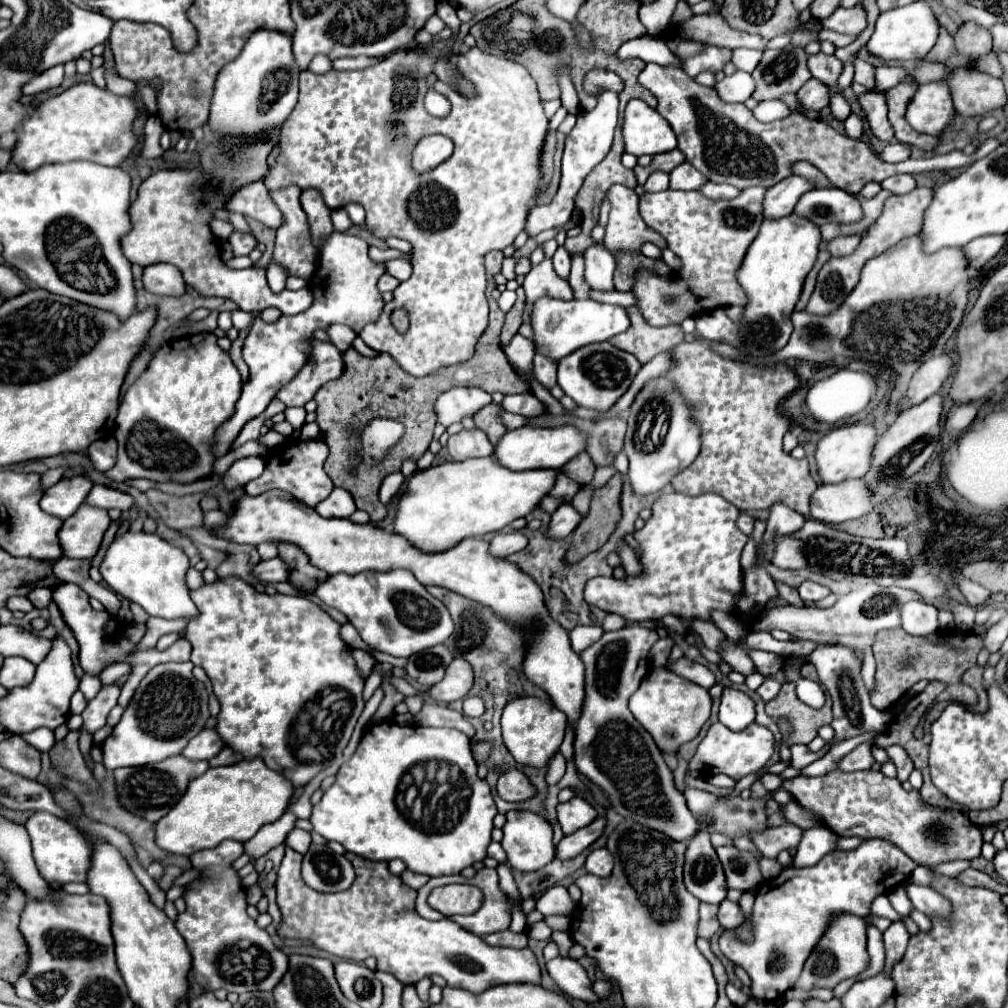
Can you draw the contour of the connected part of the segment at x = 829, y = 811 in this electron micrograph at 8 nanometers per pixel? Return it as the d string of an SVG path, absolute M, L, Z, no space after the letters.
M833 769L821 777L795 777L795 779L787 779L783 781L783 789L791 791L795 801L801 803L803 807L815 811L817 815L823 817L823 821L827 823L827 827L841 835L841 837L863 837L863 839L885 839L897 847L901 847L903 853L907 853L913 861L919 861L927 867L933 867L937 863L945 863L945 861L962 860L961 847L970 849L963 851L965 855L974 856L973 848L982 848L983 838L977 825L973 825L967 815L963 815L961 811L955 809L939 809L939 807L931 807L927 805L919 791L905 791L901 787L899 779L891 779L885 777L881 771L853 771L853 773L845 773L839 769Z

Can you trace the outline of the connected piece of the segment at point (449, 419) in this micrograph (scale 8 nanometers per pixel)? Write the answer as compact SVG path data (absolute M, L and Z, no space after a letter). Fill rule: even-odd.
M455 387L443 395L439 395L437 403L435 403L435 413L437 413L437 421L445 427L449 427L451 423L461 421L461 417L465 415L473 415L475 411L479 411L481 407L491 403L491 395L483 389L463 389L463 387Z

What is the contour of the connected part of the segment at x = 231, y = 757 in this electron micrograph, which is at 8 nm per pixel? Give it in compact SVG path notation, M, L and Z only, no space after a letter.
M223 747L221 753L215 755L215 757L209 761L209 765L211 765L211 767L219 767L219 765L235 765L235 763L239 763L241 759L243 759L243 757L241 757L239 753L231 751L229 747Z

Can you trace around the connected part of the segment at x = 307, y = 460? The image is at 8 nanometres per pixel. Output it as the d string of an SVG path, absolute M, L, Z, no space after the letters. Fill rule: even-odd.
M293 439L289 443L277 445L265 453L265 471L261 477L245 485L245 493L259 495L269 489L283 489L291 493L295 499L307 503L309 507L315 507L319 501L329 497L329 493L333 491L333 483L323 471L325 459L327 459L327 443L323 439L309 439L309 441Z

